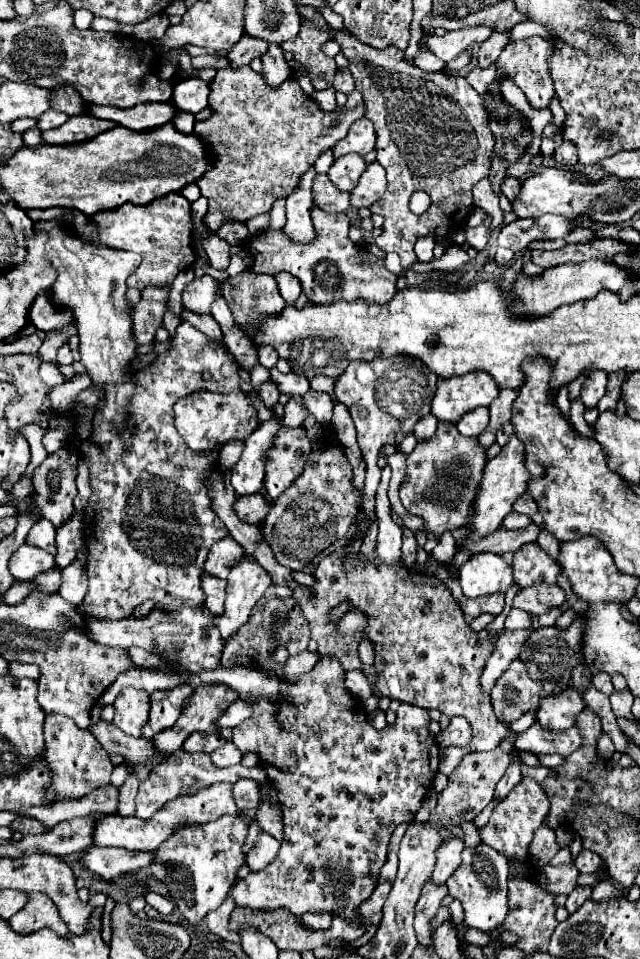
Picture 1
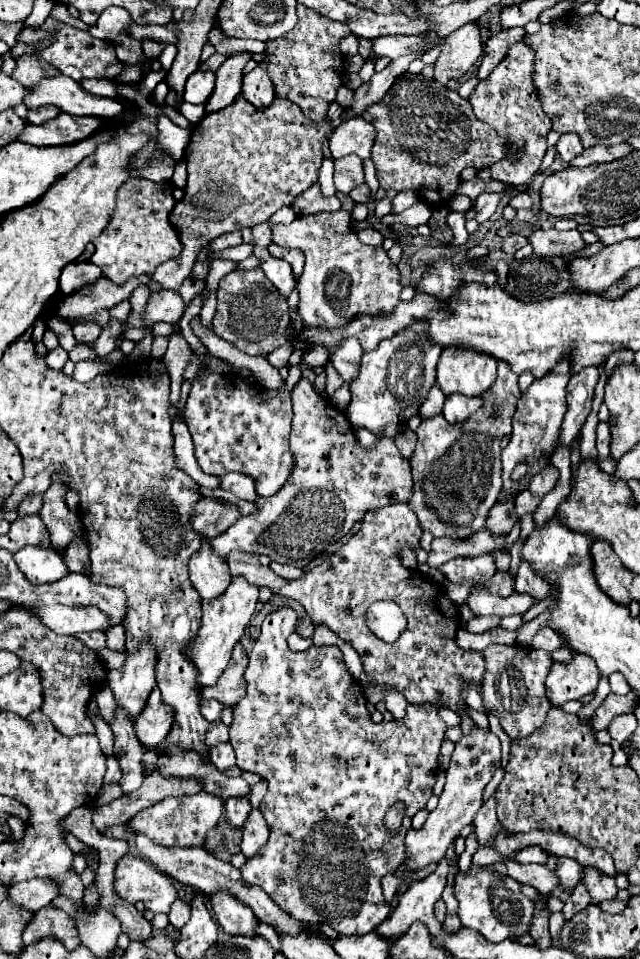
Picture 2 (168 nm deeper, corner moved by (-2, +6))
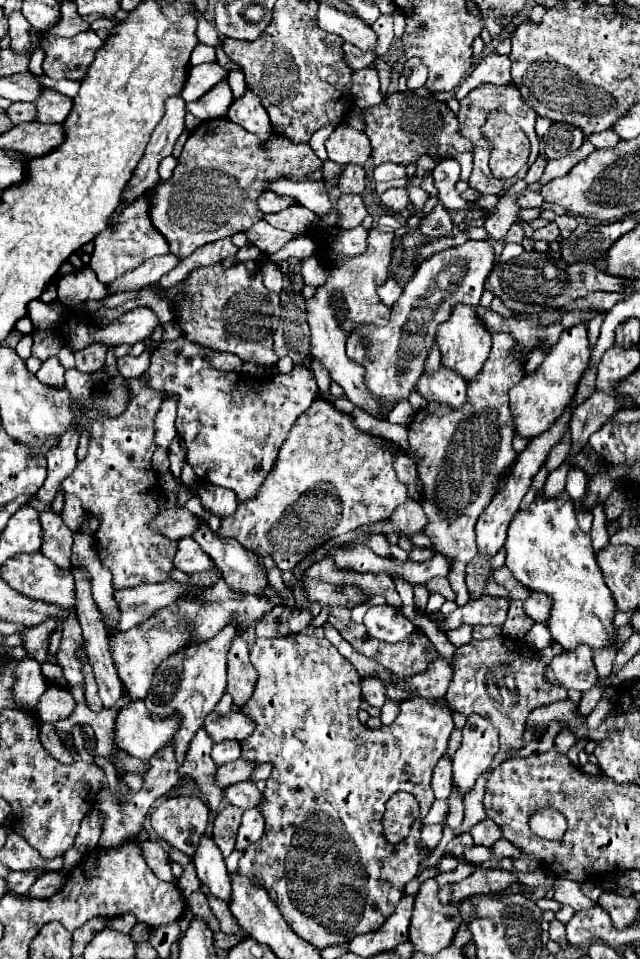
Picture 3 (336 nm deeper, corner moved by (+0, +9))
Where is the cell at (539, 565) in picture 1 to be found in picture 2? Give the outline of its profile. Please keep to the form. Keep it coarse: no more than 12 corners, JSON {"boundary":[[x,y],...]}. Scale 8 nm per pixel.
{"boundary":[[519,565],[515,591],[537,603],[547,597],[549,587],[541,577]]}

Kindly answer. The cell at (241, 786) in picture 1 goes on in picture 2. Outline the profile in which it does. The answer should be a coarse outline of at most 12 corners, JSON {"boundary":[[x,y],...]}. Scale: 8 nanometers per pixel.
{"boundary":[[249,799],[225,801],[231,827],[243,827],[251,813]]}

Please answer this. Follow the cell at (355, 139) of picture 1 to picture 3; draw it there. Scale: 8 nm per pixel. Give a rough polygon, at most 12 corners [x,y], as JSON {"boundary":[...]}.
{"boundary":[[339,124],[325,142],[337,164],[365,164],[371,144],[363,130]]}

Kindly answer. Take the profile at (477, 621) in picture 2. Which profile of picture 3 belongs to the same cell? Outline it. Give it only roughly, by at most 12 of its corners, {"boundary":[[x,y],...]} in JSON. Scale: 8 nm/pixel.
{"boundary":[[471,626],[449,630],[447,638],[453,646],[463,646],[471,640]]}

